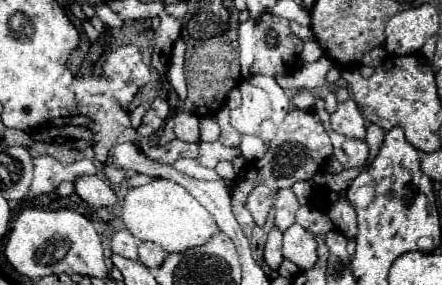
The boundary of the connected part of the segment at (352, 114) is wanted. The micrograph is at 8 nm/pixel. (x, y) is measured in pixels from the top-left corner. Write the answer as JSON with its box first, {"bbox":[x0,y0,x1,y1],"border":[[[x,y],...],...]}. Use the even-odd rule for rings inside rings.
{"bbox":[332,99,366,139],"border":[[[354,99],[338,103],[336,113],[332,115],[332,129],[346,137],[364,139],[366,135],[366,119]]]}

